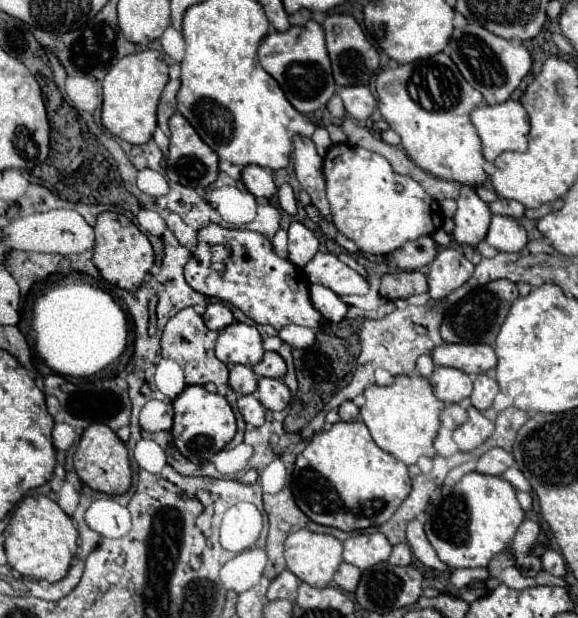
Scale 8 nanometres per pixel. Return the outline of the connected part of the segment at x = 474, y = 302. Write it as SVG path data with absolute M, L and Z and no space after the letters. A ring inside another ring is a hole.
M494 280L486 286L472 290L468 296L450 306L442 320L442 340L444 342L468 342L468 344L492 344L496 334L510 310L510 304L518 298L518 288L510 280Z

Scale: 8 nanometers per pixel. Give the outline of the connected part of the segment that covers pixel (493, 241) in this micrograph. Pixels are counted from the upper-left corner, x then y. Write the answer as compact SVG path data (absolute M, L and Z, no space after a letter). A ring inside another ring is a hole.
M492 216L486 242L498 252L520 252L526 246L528 236L516 218Z

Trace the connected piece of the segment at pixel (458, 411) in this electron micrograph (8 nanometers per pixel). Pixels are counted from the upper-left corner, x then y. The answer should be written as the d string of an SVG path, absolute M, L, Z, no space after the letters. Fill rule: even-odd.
M446 404L440 420L442 420L442 426L448 428L450 434L452 434L454 428L458 428L460 424L464 424L464 420L468 420L468 412L460 404Z

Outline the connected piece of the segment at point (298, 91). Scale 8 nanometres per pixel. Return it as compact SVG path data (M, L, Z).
M308 20L306 26L292 26L288 32L268 32L260 42L258 56L262 68L280 84L286 98L300 114L312 114L324 108L336 92L336 82L324 44L324 30L314 20Z

